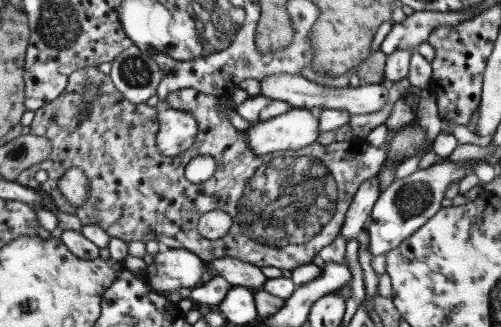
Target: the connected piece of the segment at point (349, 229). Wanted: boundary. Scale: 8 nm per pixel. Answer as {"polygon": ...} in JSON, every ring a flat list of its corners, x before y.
{"polygon":[[378,173,368,180,364,180,358,187,356,194,353,196,353,202,350,203,346,217,344,217,344,225,340,234,344,236,344,240,357,240,358,235,365,229,365,224,369,219,370,212,374,203,380,196,380,176]]}

